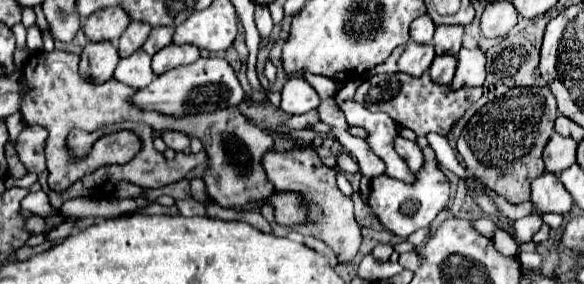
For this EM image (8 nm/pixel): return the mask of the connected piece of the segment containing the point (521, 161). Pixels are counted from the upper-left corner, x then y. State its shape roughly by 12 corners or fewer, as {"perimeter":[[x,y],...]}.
{"perimeter":[[514,87],[458,137],[464,165],[518,205],[544,173],[548,87]]}

